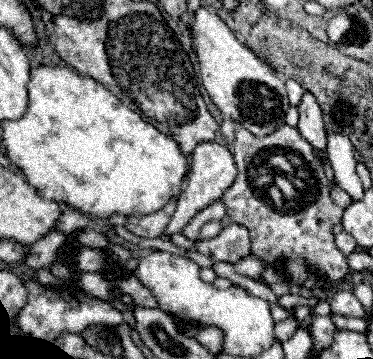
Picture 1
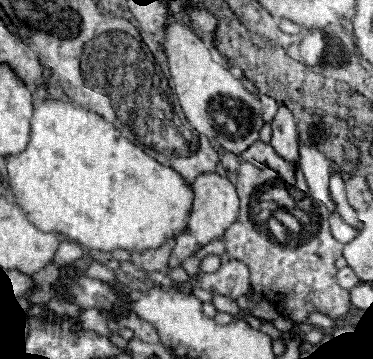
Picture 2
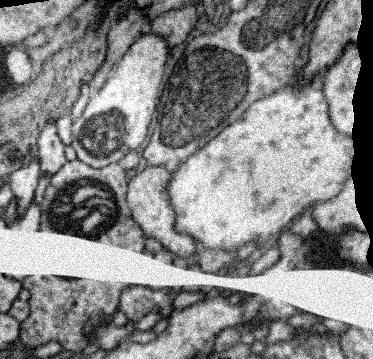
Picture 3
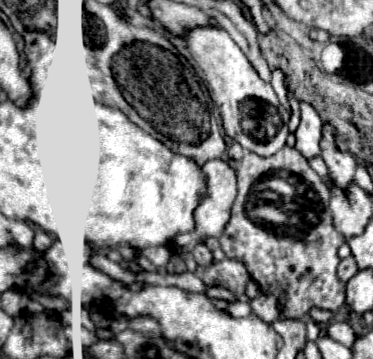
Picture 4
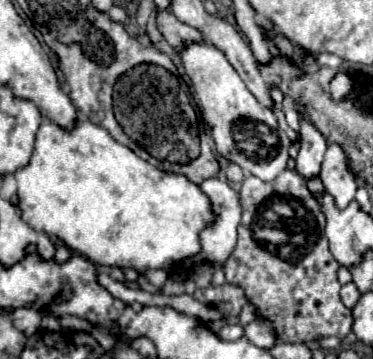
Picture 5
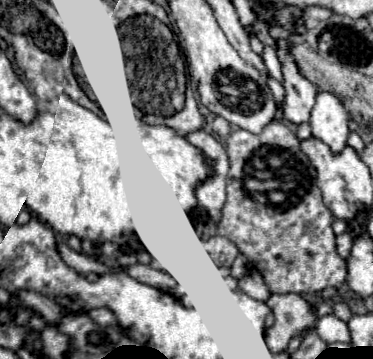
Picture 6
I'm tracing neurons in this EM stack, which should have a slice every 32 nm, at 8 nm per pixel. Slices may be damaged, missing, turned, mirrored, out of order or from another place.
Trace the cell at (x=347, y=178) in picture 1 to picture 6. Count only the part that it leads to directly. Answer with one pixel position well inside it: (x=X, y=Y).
(x=330, y=119)

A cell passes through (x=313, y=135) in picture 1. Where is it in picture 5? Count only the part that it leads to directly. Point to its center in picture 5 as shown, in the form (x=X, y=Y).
(x=313, y=144)

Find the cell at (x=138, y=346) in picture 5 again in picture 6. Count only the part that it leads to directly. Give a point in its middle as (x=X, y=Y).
(x=100, y=316)

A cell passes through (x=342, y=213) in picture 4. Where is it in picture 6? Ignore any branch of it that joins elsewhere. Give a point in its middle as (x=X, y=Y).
(x=346, y=184)

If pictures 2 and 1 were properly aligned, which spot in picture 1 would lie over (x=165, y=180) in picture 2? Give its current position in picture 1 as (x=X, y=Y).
(x=164, y=146)

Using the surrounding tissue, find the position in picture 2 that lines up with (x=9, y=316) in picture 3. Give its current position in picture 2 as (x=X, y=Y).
(x=359, y=283)

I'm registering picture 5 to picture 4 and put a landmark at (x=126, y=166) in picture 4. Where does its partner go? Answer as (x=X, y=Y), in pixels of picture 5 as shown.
(x=111, y=185)

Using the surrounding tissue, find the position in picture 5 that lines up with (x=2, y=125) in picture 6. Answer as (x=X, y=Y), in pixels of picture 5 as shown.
(x=44, y=135)

